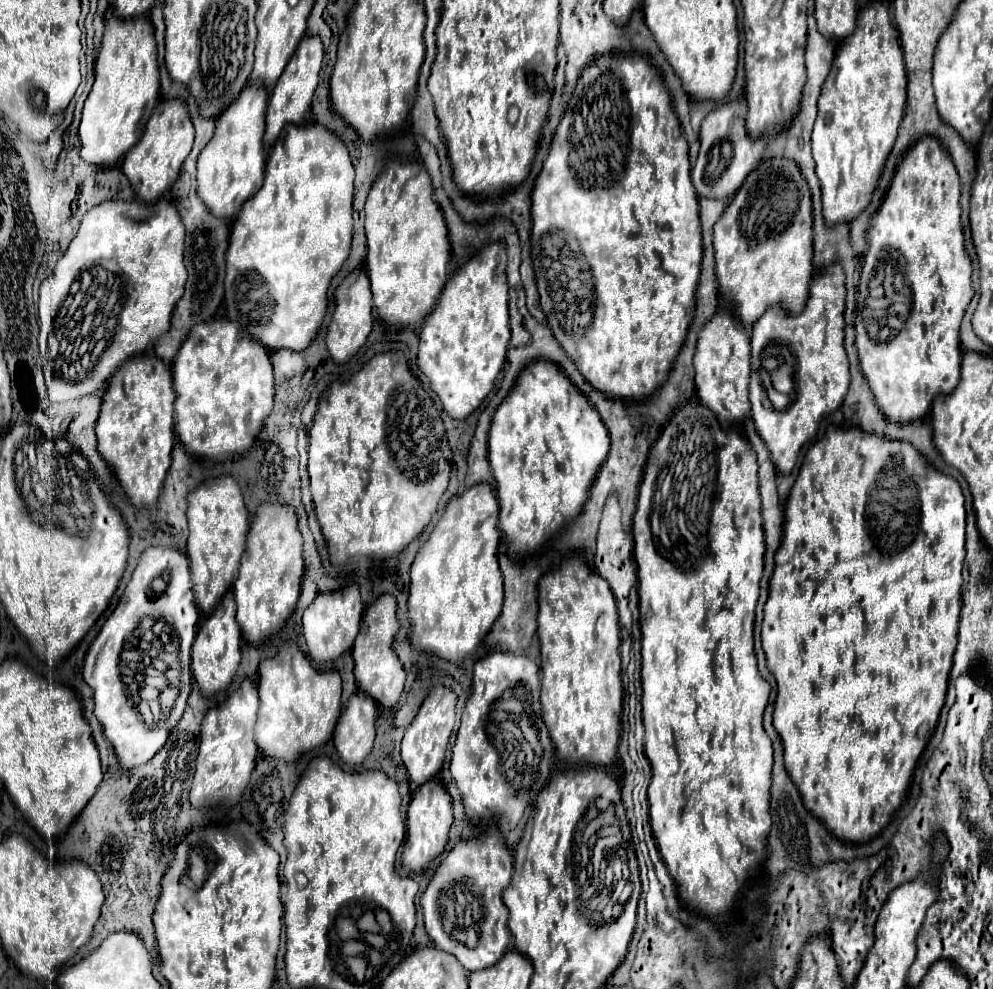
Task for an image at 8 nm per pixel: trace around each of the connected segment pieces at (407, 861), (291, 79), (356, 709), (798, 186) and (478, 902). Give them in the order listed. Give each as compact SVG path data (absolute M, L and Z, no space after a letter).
M428 781L420 785L408 803L406 813L406 841L402 851L402 865L412 871L422 871L430 865L434 857L438 857L448 841L448 831L452 825L452 803L448 791L438 781Z
M310 35L300 41L298 49L290 57L284 73L280 75L278 83L274 85L274 89L270 93L270 101L268 101L268 109L266 109L266 135L264 135L266 145L272 145L276 141L276 137L280 135L280 131L286 123L294 123L294 125L304 123L304 119L310 111L314 91L318 87L318 73L322 67L322 55L324 55L324 51L322 51L320 37Z
M356 691L336 723L332 741L340 759L348 765L362 763L374 743L376 703L364 691Z
M776 157L776 159L770 159L770 161L764 161L760 163L750 175L748 179L744 181L744 185L738 189L738 193L734 193L732 201L728 203L726 211L722 213L722 217L718 219L718 223L714 225L714 251L716 251L716 281L718 281L718 291L720 295L734 305L734 313L738 315L738 319L744 323L744 325L752 325L754 321L758 321L762 317L762 313L770 307L770 305L776 305L780 303L786 311L790 313L800 313L804 309L804 303L806 303L806 297L808 297L808 287L810 287L810 279L812 279L812 197L810 197L810 189L806 185L806 179L802 177L800 169L798 169L798 163L794 163L792 159L784 159L784 157Z
M492 823L482 835L460 839L446 853L420 899L428 937L438 949L454 953L466 971L482 971L504 955L510 929L502 891L510 883L510 873L512 855L498 825Z

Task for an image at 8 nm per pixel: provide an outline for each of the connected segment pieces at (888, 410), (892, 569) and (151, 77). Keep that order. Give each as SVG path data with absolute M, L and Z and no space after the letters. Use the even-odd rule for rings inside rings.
M922 137L906 149L906 157L894 171L892 183L866 231L868 249L862 253L862 277L854 311L856 349L876 405L892 423L922 419L936 395L946 395L958 385L962 359L958 331L972 299L972 265L964 249L958 199L960 177L948 149L934 137Z
M830 426L824 443L812 447L800 467L796 483L786 501L786 525L782 527L782 545L774 559L774 577L764 605L762 649L766 663L778 681L778 699L774 705L774 727L784 743L784 765L792 781L798 785L802 801L810 813L824 821L828 831L844 841L866 841L878 835L892 813L904 801L914 765L932 735L946 697L948 673L958 641L958 601L962 589L962 563L966 541L964 495L958 481L934 469L910 443L880 439L874 433L862 433L858 427ZM928 727L928 733L922 729Z
M110 13L104 21L104 37L94 63L94 85L78 129L82 159L100 167L116 165L142 137L158 99L160 75L152 23L148 19L122 19Z

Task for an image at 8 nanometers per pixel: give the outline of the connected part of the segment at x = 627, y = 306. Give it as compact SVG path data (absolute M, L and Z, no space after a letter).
M608 53L594 59L580 75L572 99L562 115L562 121L552 137L550 153L542 163L540 175L536 177L532 191L532 263L536 285L540 293L540 307L548 319L548 327L562 345L562 349L572 357L578 371L590 381L600 393L614 399L644 399L652 395L666 379L676 359L688 327L694 317L694 293L700 275L702 261L702 231L698 217L698 197L690 179L688 143L682 135L680 121L672 109L672 97L666 89L658 67L650 65L642 55L622 55Z

